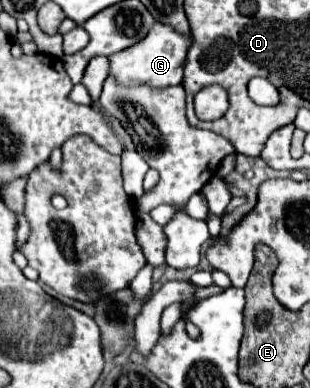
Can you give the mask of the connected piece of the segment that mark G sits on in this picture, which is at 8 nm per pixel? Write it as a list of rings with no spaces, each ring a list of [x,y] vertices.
[[[154,24],[150,34],[140,40],[136,46],[130,46],[128,50],[120,50],[112,56],[108,56],[110,70],[108,74],[120,82],[120,86],[152,86],[152,88],[168,88],[182,82],[182,70],[186,60],[186,50],[190,48],[192,38],[182,36],[174,32],[166,24]]]

